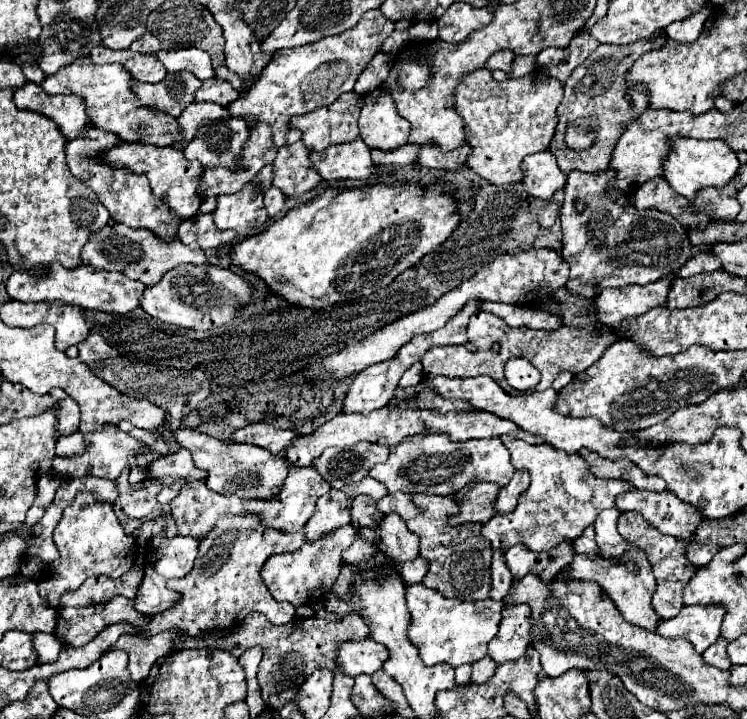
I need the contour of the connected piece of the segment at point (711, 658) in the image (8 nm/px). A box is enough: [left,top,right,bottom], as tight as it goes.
[702,638,730,670]

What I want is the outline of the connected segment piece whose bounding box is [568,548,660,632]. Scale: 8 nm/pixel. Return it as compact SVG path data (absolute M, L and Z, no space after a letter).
M630 550L624 560L606 560L602 556L592 556L592 554L576 554L572 564L570 564L570 576L568 578L578 578L578 580L594 580L602 586L602 590L616 602L616 608L620 614L636 624L642 626L650 632L656 632L658 626L658 614L652 610L652 594L656 592L656 580L652 574L652 568L646 560L646 554L642 550Z

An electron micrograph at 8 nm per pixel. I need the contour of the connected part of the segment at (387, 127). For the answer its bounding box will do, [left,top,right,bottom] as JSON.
[358,86,410,150]

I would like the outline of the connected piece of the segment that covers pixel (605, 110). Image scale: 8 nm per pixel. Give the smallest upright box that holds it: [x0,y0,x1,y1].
[550,36,666,174]

